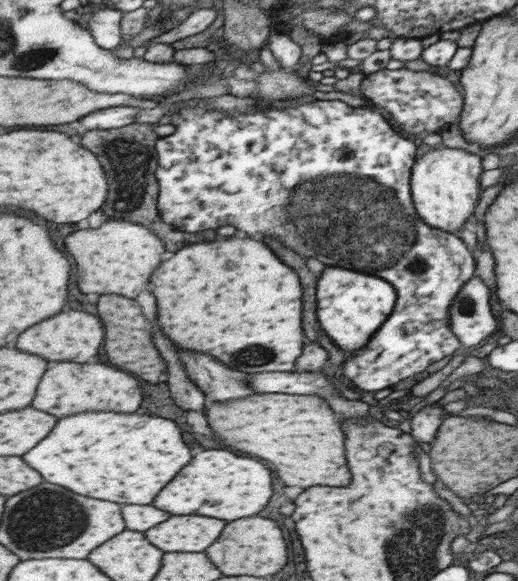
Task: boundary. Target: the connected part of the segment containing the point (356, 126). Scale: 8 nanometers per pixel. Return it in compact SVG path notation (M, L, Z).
M314 100L312 103L297 103L289 105L285 110L261 109L242 112L218 111L211 107L207 110L199 105L187 105L184 110L172 113L171 122L175 131L164 137L159 137L155 143L155 152L158 158L156 179L159 185L159 212L167 224L173 224L175 228L183 232L201 232L201 230L215 230L221 226L235 226L251 236L255 234L277 234L275 238L283 240L287 248L293 248L293 252L307 256L307 258L325 258L319 260L325 266L339 266L347 270L357 270L363 274L373 274L389 284L393 284L397 292L399 310L393 310L389 320L383 323L370 342L360 350L356 350L353 356L345 362L345 376L353 380L355 388L361 388L359 392L374 392L383 388L393 388L401 380L411 378L415 374L421 374L429 368L433 362L443 360L445 356L453 354L462 344L451 332L448 323L450 306L455 295L461 287L475 274L476 258L466 244L455 234L433 228L428 225L415 210L410 191L410 174L416 161L417 146L413 141L404 138L393 129L388 122L388 117L377 110L362 107L350 107L341 100Z

